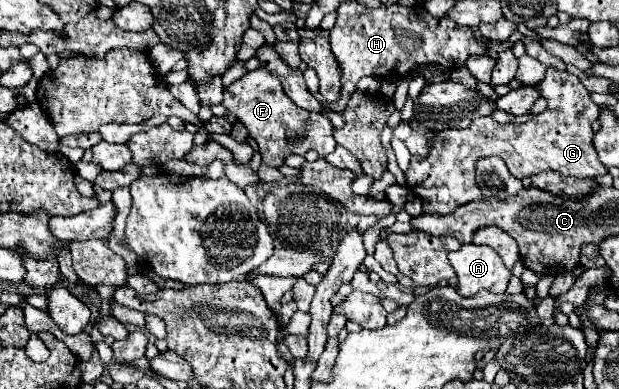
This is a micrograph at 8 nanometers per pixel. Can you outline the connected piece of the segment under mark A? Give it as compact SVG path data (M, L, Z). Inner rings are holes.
M463 245L449 255L449 263L457 273L463 297L477 295L481 289L505 293L511 279L511 271L503 267L499 253L485 245Z

